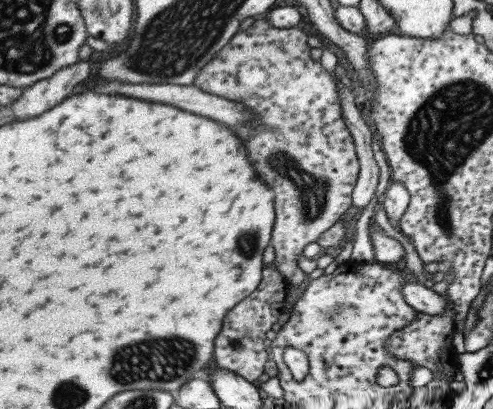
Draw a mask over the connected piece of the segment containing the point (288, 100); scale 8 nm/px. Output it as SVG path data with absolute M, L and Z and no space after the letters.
M266 19L255 20L246 30L238 32L228 46L203 66L193 85L208 94L234 100L251 110L252 120L236 128L236 136L244 142L248 160L256 174L274 190L276 218L270 244L276 252L272 266L295 287L307 278L298 266L304 247L317 242L323 232L334 226L353 206L352 192L359 175L359 158L353 136L343 119L339 86L335 76L323 64L310 57L311 46L306 35L297 26L276 28Z

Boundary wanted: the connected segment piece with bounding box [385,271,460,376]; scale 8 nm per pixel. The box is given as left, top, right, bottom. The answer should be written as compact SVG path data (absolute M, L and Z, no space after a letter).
M448 271L448 278L444 281L443 277L438 278L438 284L432 285L435 292L442 297L446 297L447 307L442 316L430 316L422 313L418 313L416 320L412 324L408 324L406 328L401 331L394 332L390 335L385 342L387 351L392 356L399 358L400 360L406 360L414 362L414 366L424 366L431 370L435 376L439 376L441 372L443 374L449 374L449 372L456 372L459 370L459 355L452 346L452 338L455 335L455 322L456 317L455 304L448 298L448 287L450 282L455 278L454 272Z

